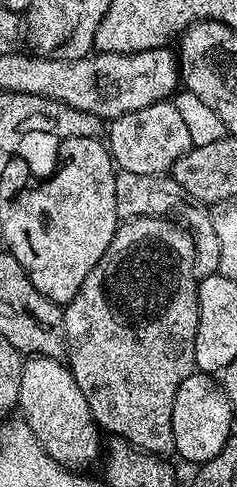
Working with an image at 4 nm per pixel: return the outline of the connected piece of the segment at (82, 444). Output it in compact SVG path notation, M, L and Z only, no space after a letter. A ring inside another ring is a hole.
M50 356L26 359L21 365L17 403L20 411L25 411L24 424L57 464L70 470L85 470L96 456L98 459L102 455L103 433L93 420L91 406L87 406L79 382L75 382L71 370L61 360L53 360Z

